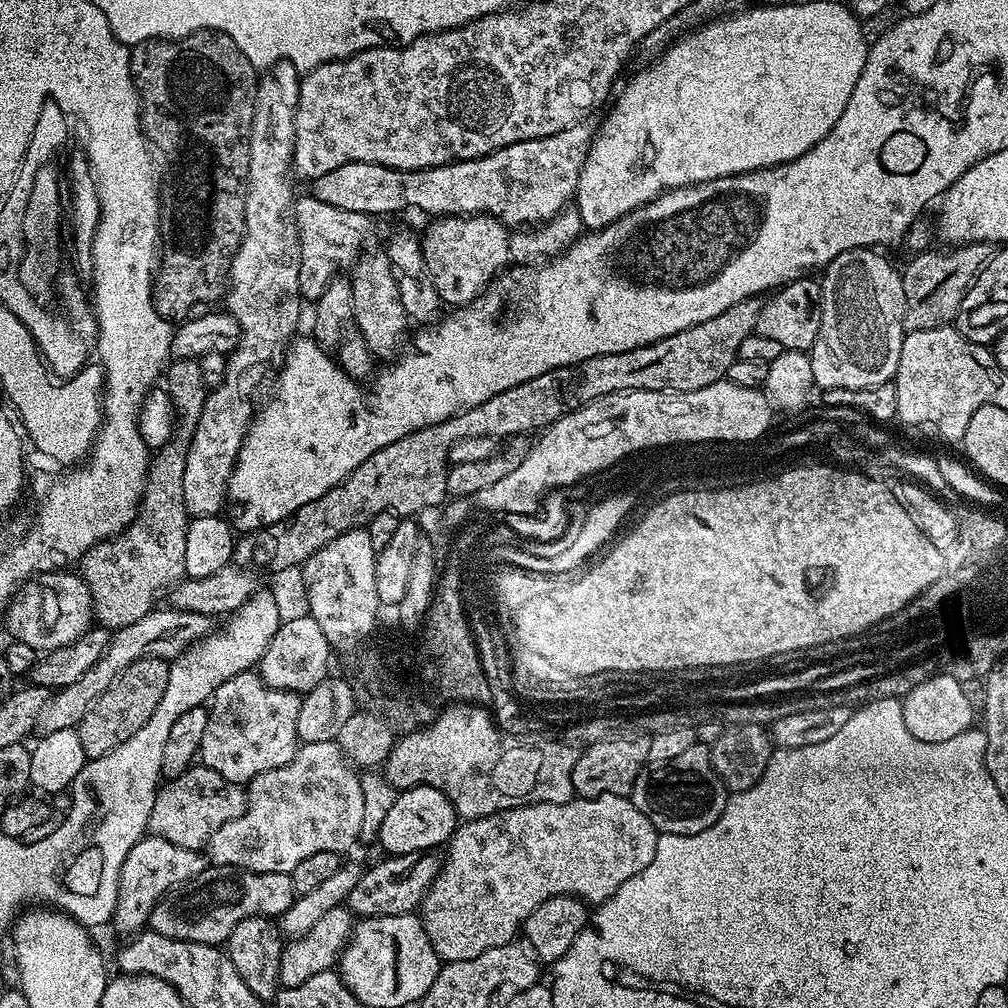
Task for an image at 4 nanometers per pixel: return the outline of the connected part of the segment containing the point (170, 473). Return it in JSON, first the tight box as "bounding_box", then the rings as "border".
{"bounding_box":[78,358,209,630],"border":[[[176,358],[166,369],[166,389],[178,413],[178,436],[155,453],[148,465],[147,483],[140,497],[139,512],[117,536],[95,544],[79,561],[78,572],[92,591],[92,614],[101,628],[115,630],[146,618],[156,607],[156,599],[185,579],[186,532],[189,515],[182,494],[182,477],[186,475],[188,441],[206,402],[209,389],[202,382],[199,359]]]}

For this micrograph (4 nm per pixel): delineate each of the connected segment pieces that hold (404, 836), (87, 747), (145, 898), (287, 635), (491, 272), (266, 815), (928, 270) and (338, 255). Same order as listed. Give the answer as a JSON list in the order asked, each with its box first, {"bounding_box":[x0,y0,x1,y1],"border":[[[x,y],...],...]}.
[{"bounding_box":[378,786,458,856],"border":[[[430,786],[403,789],[397,795],[390,814],[386,814],[380,827],[378,844],[385,848],[388,856],[401,856],[411,852],[426,852],[447,845],[458,827],[458,817],[454,806],[438,790]]]},{"bounding_box":[78,656,169,760],"border":[[[143,656],[135,660],[126,670],[117,676],[107,690],[92,703],[90,710],[80,719],[78,731],[88,760],[97,760],[110,750],[122,746],[126,738],[131,738],[150,719],[150,714],[158,710],[162,696],[166,694],[168,685],[169,661],[159,660],[153,656]]]},{"bounding_box":[111,834,206,934],"border":[[[151,834],[132,847],[126,854],[126,862],[122,862],[122,874],[118,882],[118,902],[112,915],[111,923],[116,924],[120,932],[136,934],[148,924],[154,906],[177,884],[185,880],[193,880],[202,874],[206,867],[206,856],[195,848],[176,846],[166,838],[158,838]]]},{"bounding_box":[258,614,330,694],"border":[[[301,614],[293,620],[285,619],[281,623],[280,629],[276,631],[263,658],[260,659],[258,671],[260,677],[272,688],[305,694],[330,676],[328,652],[330,653],[330,641],[326,638],[322,626],[318,626],[313,616]]]},{"bounding_box":[422,215,509,305],"border":[[[441,215],[431,222],[422,234],[425,270],[445,305],[466,305],[476,300],[509,263],[509,229],[490,215]]]},{"bounding_box":[206,740,362,873],"border":[[[336,740],[301,743],[296,757],[286,766],[278,766],[266,774],[258,774],[247,785],[248,809],[238,818],[226,822],[208,840],[206,856],[213,865],[222,868],[245,868],[251,872],[291,873],[298,862],[310,854],[323,852],[347,853],[352,843],[360,840],[362,830],[362,786],[357,769],[344,758]]]},{"bounding_box":[903,243,995,331],"border":[[[963,243],[949,247],[948,252],[920,250],[908,265],[903,265],[904,278],[904,331],[934,330],[951,325],[962,306],[962,298],[978,278],[980,269],[995,254],[995,243]]]},{"bounding_box":[292,194,373,302],"border":[[[315,194],[302,195],[295,201],[292,216],[300,239],[301,266],[298,267],[298,286],[305,301],[314,302],[326,290],[335,276],[360,259],[364,243],[372,232],[373,217],[354,214],[347,206],[336,202],[322,202]]]}]

